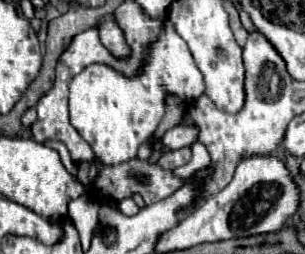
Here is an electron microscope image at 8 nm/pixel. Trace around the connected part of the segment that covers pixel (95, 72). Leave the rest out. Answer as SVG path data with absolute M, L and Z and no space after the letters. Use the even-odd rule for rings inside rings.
M170 21L162 23L158 39L146 47L144 55L146 61L136 77L126 77L110 65L94 63L84 67L82 73L70 81L70 123L94 151L92 161L78 165L78 177L84 185L90 185L98 177L100 167L118 165L136 157L138 147L162 121L164 99L168 95L192 103L204 93L204 77L196 67L186 41L176 33Z

